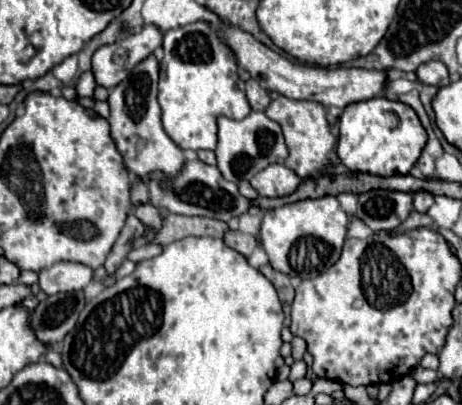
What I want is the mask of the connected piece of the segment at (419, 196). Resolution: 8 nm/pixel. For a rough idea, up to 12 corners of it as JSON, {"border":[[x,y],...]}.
{"border":[[427,190],[413,194],[415,210],[427,212],[433,204],[433,194]]}

